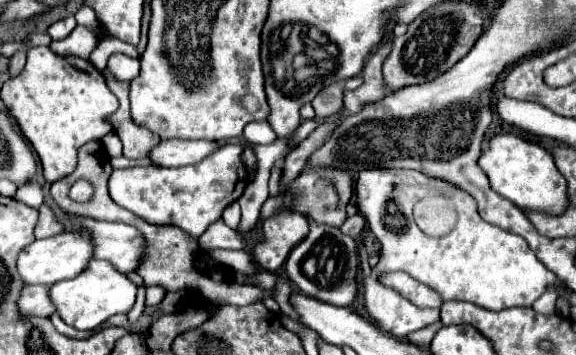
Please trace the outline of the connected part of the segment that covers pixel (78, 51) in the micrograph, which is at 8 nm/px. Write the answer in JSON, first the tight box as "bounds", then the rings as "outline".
{"bounds":[50,23,108,59],"outline":[[[98,23],[96,27],[82,27],[78,25],[70,37],[60,39],[60,41],[52,41],[50,49],[56,55],[76,55],[76,57],[84,57],[88,59],[90,53],[98,47],[98,43],[108,35],[106,29],[102,29],[102,25]]]}

